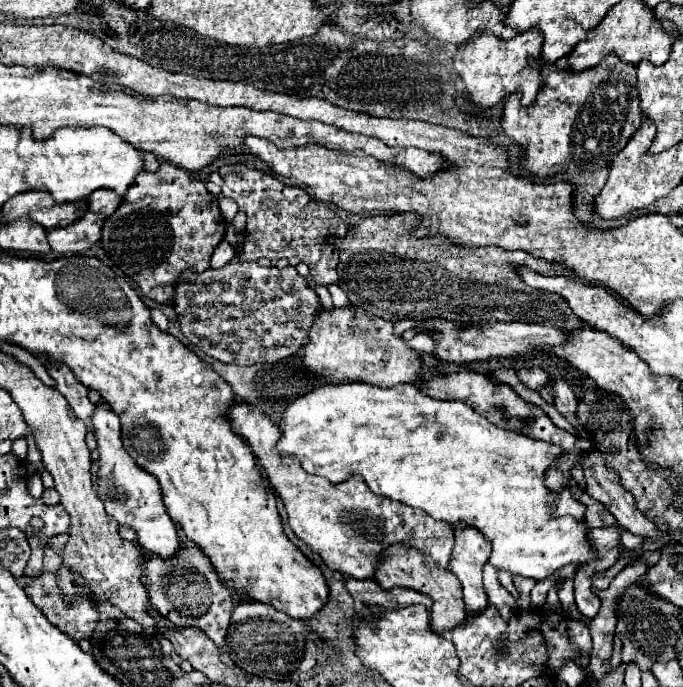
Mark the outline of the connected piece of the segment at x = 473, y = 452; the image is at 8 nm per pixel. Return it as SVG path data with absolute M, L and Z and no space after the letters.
M366 382L318 386L294 398L284 408L280 432L282 438L276 448L282 454L296 456L310 474L324 476L332 484L340 484L358 474L378 496L388 496L406 506L420 508L434 520L444 520L452 526L466 522L478 528L492 542L490 562L496 560L500 570L542 580L566 564L580 564L594 558L586 536L586 524L572 516L554 518L548 508L552 496L542 476L554 456L560 454L560 448L542 440L532 440L520 432L502 430L464 402L432 400L414 384L396 384L392 388Z

